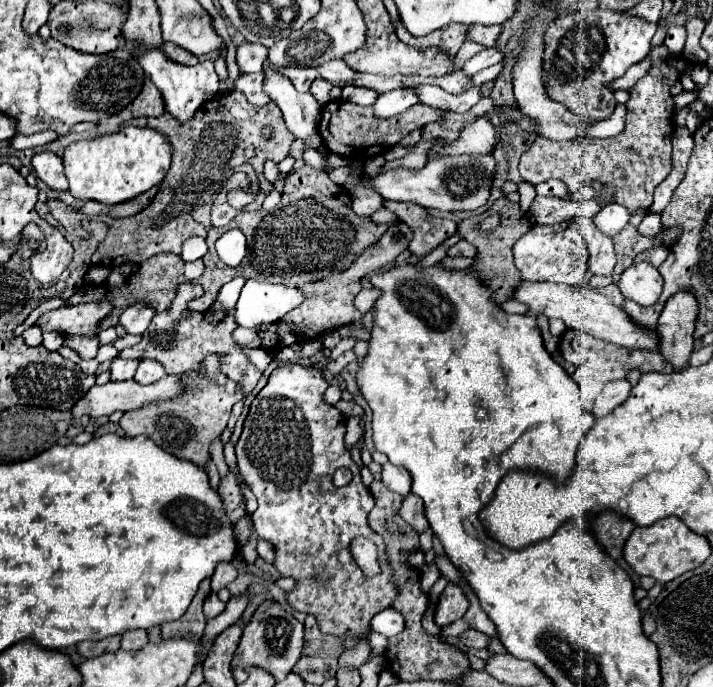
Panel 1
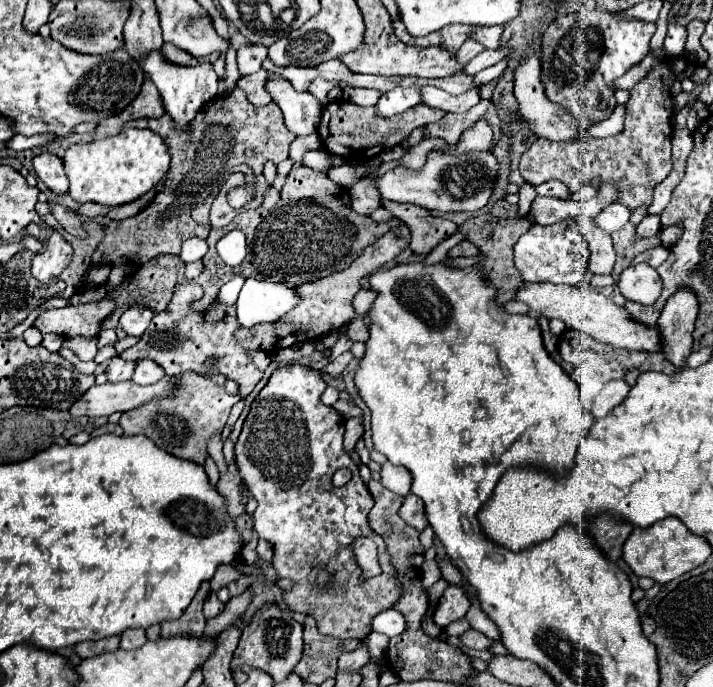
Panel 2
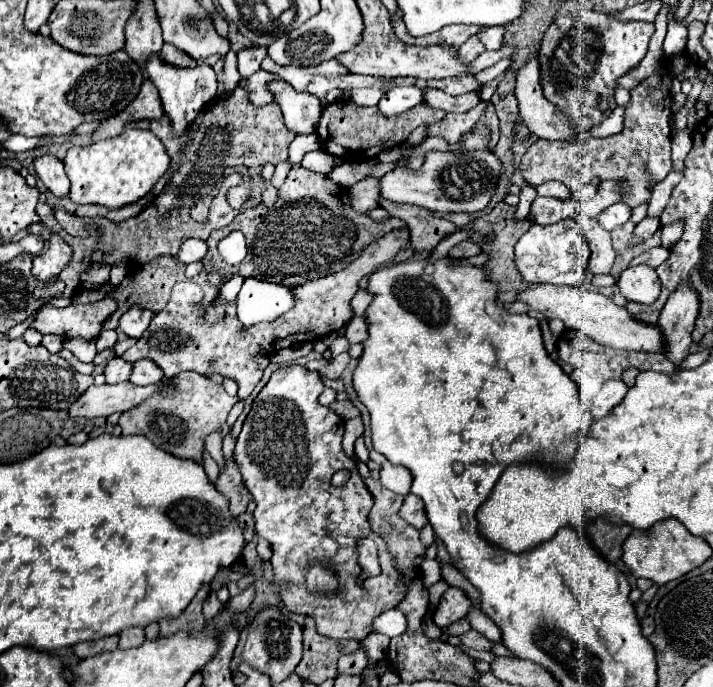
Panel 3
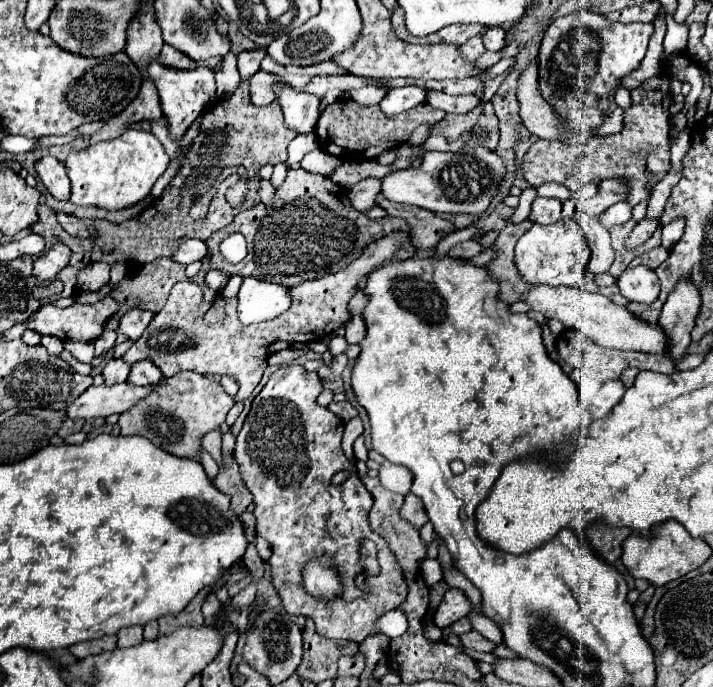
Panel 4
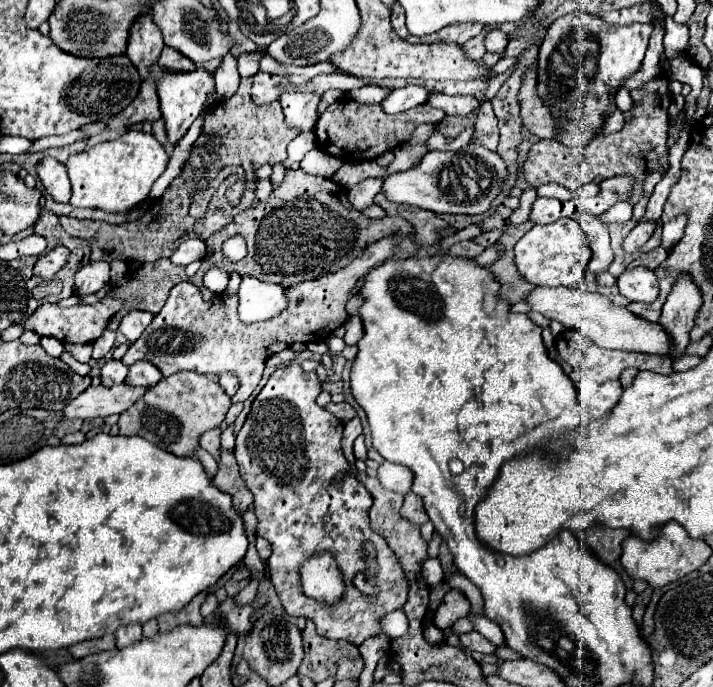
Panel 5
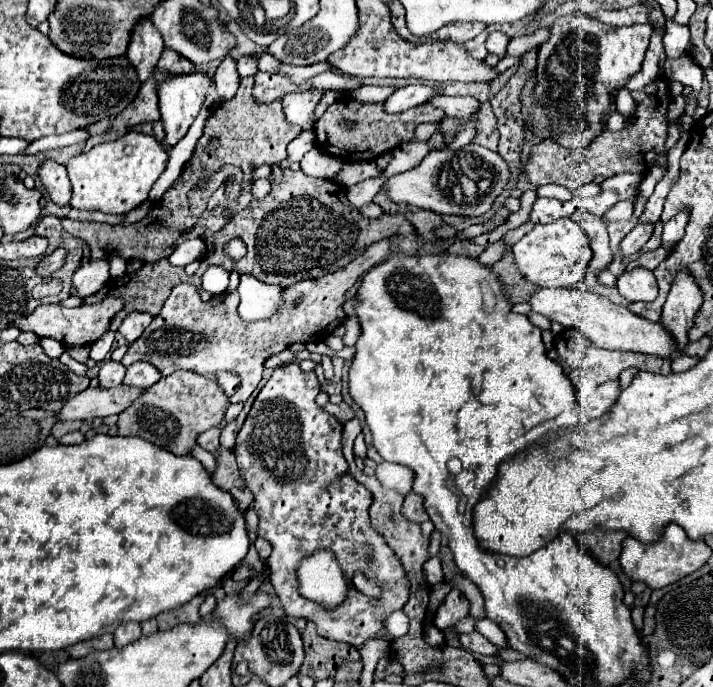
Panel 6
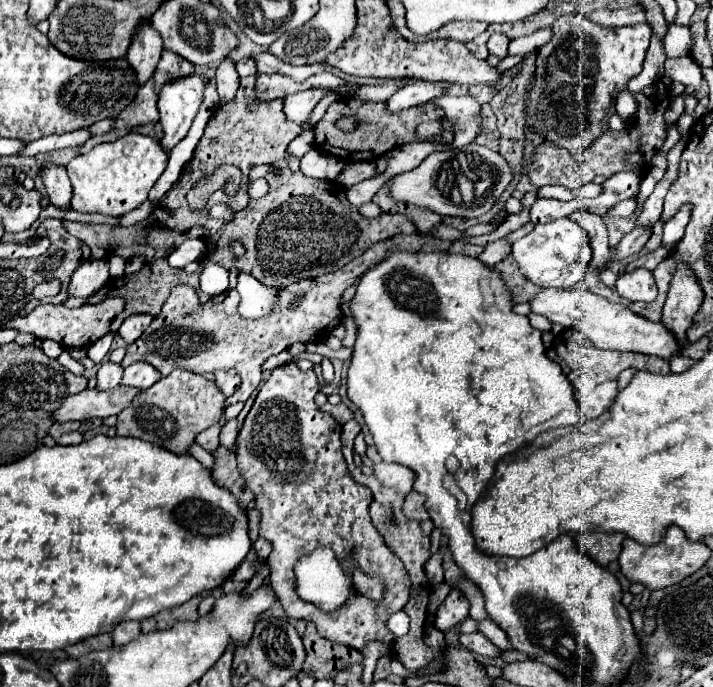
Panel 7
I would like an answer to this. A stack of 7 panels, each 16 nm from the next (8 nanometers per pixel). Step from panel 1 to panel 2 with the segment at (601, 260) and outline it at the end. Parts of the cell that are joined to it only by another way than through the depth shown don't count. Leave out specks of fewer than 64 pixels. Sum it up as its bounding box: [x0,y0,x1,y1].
[576,214,616,274]

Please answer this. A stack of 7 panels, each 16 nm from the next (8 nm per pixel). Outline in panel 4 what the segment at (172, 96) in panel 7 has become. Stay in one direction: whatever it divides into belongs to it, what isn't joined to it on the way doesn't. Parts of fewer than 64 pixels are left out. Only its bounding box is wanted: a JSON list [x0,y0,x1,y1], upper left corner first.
[148,60,216,140]

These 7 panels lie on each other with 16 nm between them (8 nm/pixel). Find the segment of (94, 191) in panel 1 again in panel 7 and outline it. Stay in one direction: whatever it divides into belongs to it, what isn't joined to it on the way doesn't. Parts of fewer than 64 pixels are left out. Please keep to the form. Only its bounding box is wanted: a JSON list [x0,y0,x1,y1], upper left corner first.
[66,132,168,216]

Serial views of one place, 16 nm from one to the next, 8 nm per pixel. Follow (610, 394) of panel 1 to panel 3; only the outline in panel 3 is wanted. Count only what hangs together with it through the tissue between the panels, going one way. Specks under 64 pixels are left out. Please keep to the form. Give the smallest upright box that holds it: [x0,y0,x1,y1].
[590,380,628,418]

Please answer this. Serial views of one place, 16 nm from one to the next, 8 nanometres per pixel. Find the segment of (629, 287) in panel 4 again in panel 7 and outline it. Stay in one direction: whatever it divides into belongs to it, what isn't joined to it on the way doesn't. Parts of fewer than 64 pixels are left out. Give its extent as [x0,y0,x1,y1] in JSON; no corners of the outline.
[616,268,658,302]

